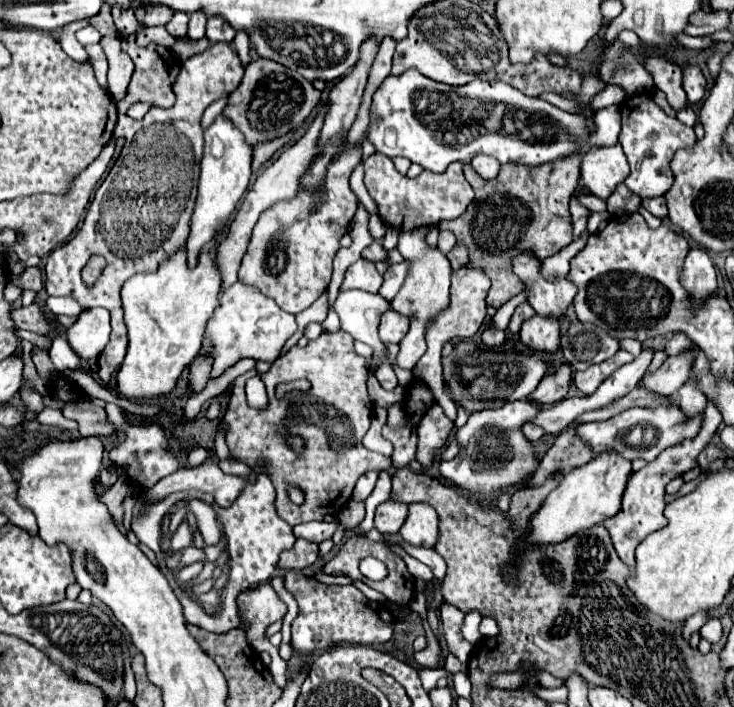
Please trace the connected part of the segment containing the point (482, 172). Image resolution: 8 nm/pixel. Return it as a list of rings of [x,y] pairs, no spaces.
[[[476,155],[472,159],[472,167],[476,169],[476,173],[482,179],[494,179],[500,171],[500,163],[494,157],[488,157],[488,155]]]

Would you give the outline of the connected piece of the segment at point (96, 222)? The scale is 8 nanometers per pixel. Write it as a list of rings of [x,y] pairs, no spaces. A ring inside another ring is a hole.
[[[232,43],[210,45],[204,53],[198,53],[182,63],[180,75],[174,83],[176,103],[170,109],[152,109],[142,121],[132,121],[128,115],[118,115],[114,133],[124,135],[124,147],[110,173],[96,189],[90,209],[82,227],[64,245],[56,247],[46,259],[46,291],[54,297],[72,297],[84,309],[104,307],[110,311],[111,335],[104,355],[98,359],[98,375],[102,383],[108,383],[112,373],[124,359],[128,337],[122,321],[120,287],[126,279],[138,273],[156,271],[158,265],[188,239],[190,217],[196,201],[196,187],[200,175],[202,157],[202,127],[200,117],[204,109],[222,97],[228,97],[242,81],[244,67]],[[90,255],[102,255],[106,269],[92,289],[82,279],[82,263]]]

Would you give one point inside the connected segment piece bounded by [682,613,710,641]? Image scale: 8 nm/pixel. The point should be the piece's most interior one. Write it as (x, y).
(692, 625)

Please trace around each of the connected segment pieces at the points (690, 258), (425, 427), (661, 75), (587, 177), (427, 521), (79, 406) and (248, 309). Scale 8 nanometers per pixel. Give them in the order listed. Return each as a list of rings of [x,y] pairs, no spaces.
[[[690,249],[680,271],[680,283],[690,293],[690,309],[698,307],[706,295],[716,291],[716,269],[706,251]]]
[[[434,403],[428,413],[422,417],[422,423],[418,425],[418,453],[416,459],[422,465],[430,465],[432,459],[436,457],[438,449],[446,443],[454,423],[446,417],[444,409]]]
[[[652,55],[646,57],[642,61],[642,65],[652,75],[654,87],[658,87],[660,91],[666,93],[666,99],[672,105],[674,111],[682,111],[682,109],[688,107],[688,99],[686,99],[686,93],[684,93],[684,87],[682,87],[682,69],[680,69],[680,65],[670,63],[668,59],[662,59],[662,57],[652,59]]]
[[[620,145],[592,149],[582,159],[582,185],[588,193],[608,199],[614,189],[626,181],[630,167]]]
[[[412,503],[406,523],[400,529],[402,539],[412,547],[436,547],[440,537],[438,515],[426,503]]]
[[[84,401],[66,403],[62,413],[64,413],[64,417],[68,417],[80,425],[78,427],[80,437],[89,437],[90,435],[100,437],[100,435],[110,435],[116,431],[116,427],[112,427],[106,421],[104,409],[96,407],[92,403],[84,403]]]
[[[236,281],[220,295],[218,311],[214,311],[212,319],[206,325],[202,351],[212,351],[214,355],[212,377],[218,377],[242,357],[274,361],[280,355],[282,345],[296,331],[298,331],[298,323],[292,313],[282,311],[272,299],[264,297],[258,289]]]

